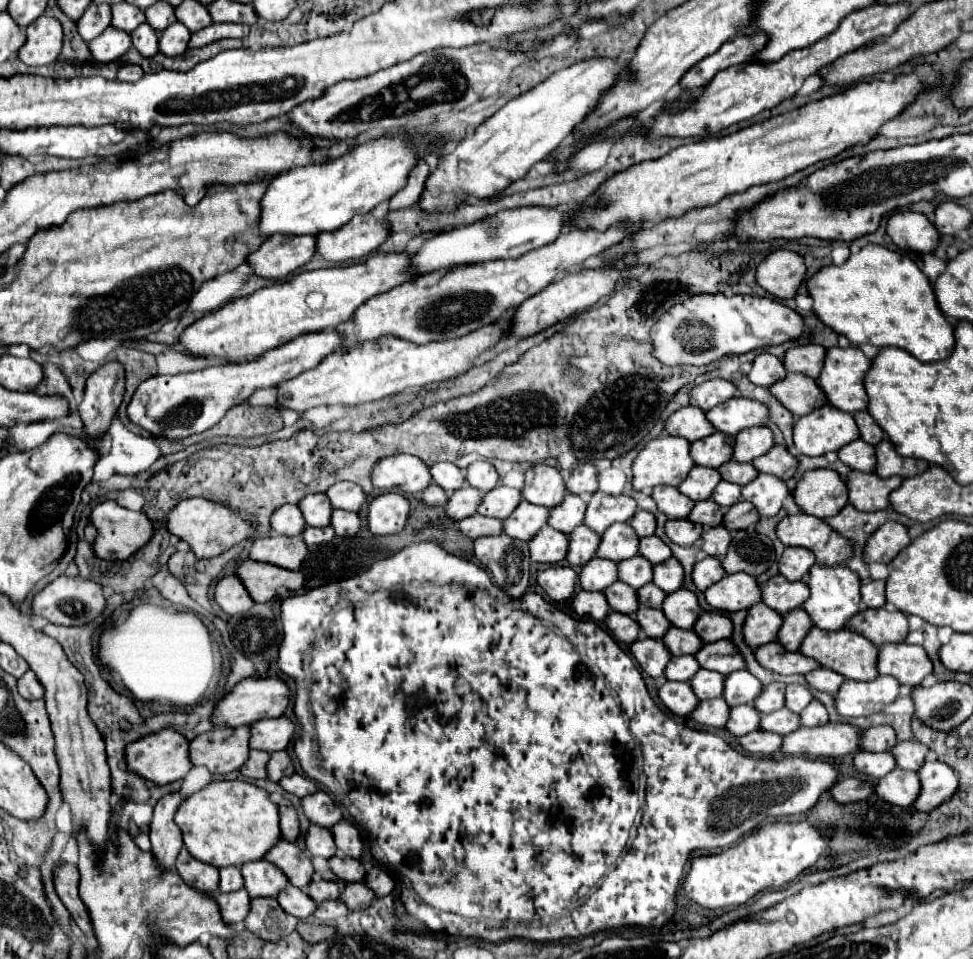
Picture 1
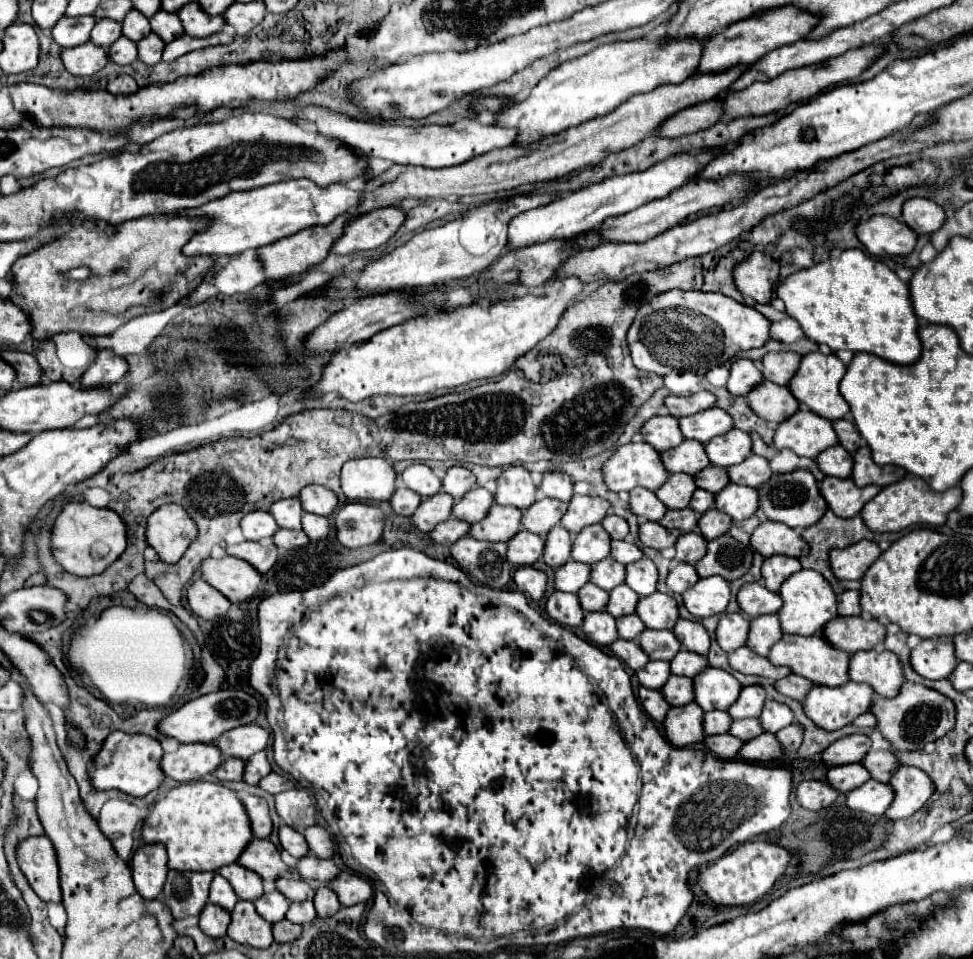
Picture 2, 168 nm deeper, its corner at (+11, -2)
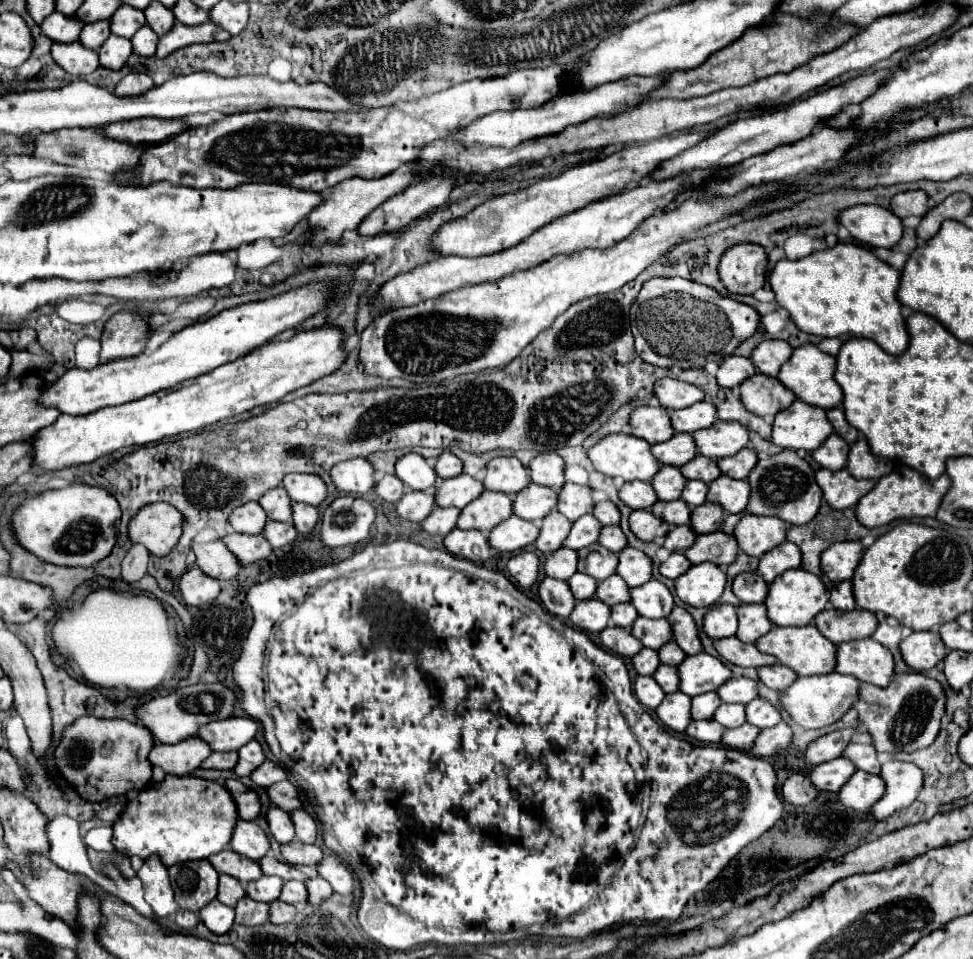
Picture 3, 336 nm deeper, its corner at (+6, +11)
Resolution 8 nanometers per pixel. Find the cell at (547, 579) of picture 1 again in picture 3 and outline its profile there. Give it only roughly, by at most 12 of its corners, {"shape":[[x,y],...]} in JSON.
{"shape":[[531,552],[509,558],[507,570],[521,588],[539,576],[539,560]]}

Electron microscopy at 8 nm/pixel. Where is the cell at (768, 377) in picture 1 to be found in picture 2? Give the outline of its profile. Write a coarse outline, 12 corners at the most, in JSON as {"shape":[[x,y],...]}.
{"shape":[[750,359],[734,361],[726,387],[748,395],[764,381]]}

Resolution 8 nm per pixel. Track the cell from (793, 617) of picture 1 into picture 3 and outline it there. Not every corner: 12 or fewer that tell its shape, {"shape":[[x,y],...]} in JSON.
{"shape":[[763,604],[737,608],[735,636],[753,644],[773,626]]}

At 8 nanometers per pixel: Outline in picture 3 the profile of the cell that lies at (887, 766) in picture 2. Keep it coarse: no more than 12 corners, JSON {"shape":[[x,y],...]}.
{"shape":[[849,744],[843,758],[857,770],[877,774],[875,748]]}

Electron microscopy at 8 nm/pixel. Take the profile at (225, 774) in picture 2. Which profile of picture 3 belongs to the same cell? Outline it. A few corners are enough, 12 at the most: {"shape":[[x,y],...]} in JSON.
{"shape":[[213,752],[201,768],[231,770],[237,752]]}

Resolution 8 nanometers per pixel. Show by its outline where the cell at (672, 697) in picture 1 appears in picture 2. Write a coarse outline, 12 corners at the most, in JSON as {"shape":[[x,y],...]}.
{"shape":[[640,687],[640,701],[652,721],[662,723],[670,703],[660,691]]}

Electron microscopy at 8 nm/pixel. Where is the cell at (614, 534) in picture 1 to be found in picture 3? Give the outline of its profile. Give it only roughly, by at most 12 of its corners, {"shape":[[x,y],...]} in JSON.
{"shape":[[585,514],[573,522],[563,546],[571,550],[597,542],[599,520]]}

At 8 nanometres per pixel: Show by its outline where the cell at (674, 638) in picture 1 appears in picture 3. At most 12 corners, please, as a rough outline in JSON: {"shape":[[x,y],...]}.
{"shape":[[637,618],[629,632],[651,650],[673,638],[667,618]]}

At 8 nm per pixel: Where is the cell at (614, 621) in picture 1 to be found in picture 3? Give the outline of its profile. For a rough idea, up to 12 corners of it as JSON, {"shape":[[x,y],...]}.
{"shape":[[597,598],[575,604],[569,620],[597,634],[609,626],[611,608]]}

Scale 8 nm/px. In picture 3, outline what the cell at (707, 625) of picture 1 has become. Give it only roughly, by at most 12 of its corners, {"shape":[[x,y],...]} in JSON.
{"shape":[[685,608],[667,616],[673,642],[685,654],[703,650],[697,626]]}

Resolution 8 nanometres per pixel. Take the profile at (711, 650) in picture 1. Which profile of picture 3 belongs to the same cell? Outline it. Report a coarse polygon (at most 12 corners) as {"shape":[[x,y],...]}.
{"shape":[[675,642],[659,648],[661,664],[679,666],[685,652]]}

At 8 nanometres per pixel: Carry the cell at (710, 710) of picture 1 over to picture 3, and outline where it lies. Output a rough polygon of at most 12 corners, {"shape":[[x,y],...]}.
{"shape":[[681,692],[667,694],[655,710],[673,732],[691,722],[691,698]]}

